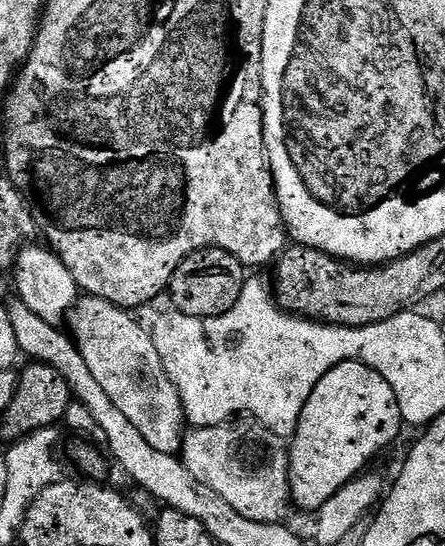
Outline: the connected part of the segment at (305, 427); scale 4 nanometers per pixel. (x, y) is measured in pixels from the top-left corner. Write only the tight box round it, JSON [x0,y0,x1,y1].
[290,362,404,512]

